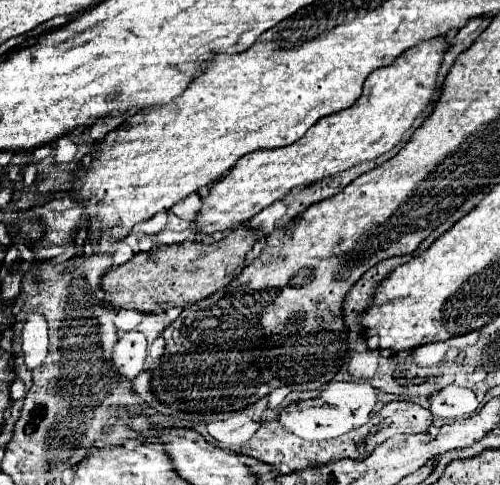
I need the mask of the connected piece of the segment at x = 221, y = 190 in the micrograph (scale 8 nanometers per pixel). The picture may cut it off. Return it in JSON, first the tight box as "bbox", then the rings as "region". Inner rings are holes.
{"bbox":[196,37,446,235],"region":[[[438,37],[410,47],[406,53],[396,57],[392,65],[380,67],[368,75],[364,91],[352,107],[322,117],[304,137],[288,147],[260,149],[244,155],[224,179],[210,187],[210,193],[202,199],[202,209],[196,215],[196,223],[202,233],[212,235],[232,229],[282,199],[290,189],[312,185],[362,161],[376,159],[396,147],[402,135],[412,127],[414,119],[420,117],[432,103],[438,69],[446,49],[446,39]]]}

